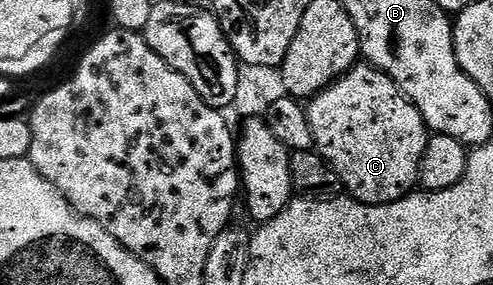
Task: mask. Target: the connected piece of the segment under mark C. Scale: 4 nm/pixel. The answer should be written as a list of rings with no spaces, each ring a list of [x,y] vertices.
[[[356,64],[352,66],[342,78],[332,82],[327,89],[322,90],[322,92],[310,99],[310,101],[306,103],[305,111],[307,113],[307,119],[309,120],[309,126],[313,132],[313,140],[315,141],[314,149],[334,168],[337,172],[337,176],[343,182],[344,191],[346,191],[350,197],[354,198],[355,201],[363,202],[367,206],[380,206],[386,202],[401,200],[406,194],[410,194],[416,189],[419,180],[421,156],[425,150],[429,131],[426,124],[423,123],[421,112],[417,112],[417,108],[414,104],[400,92],[397,88],[397,84],[388,74],[383,73],[381,70],[376,70],[375,67],[370,64]]]

